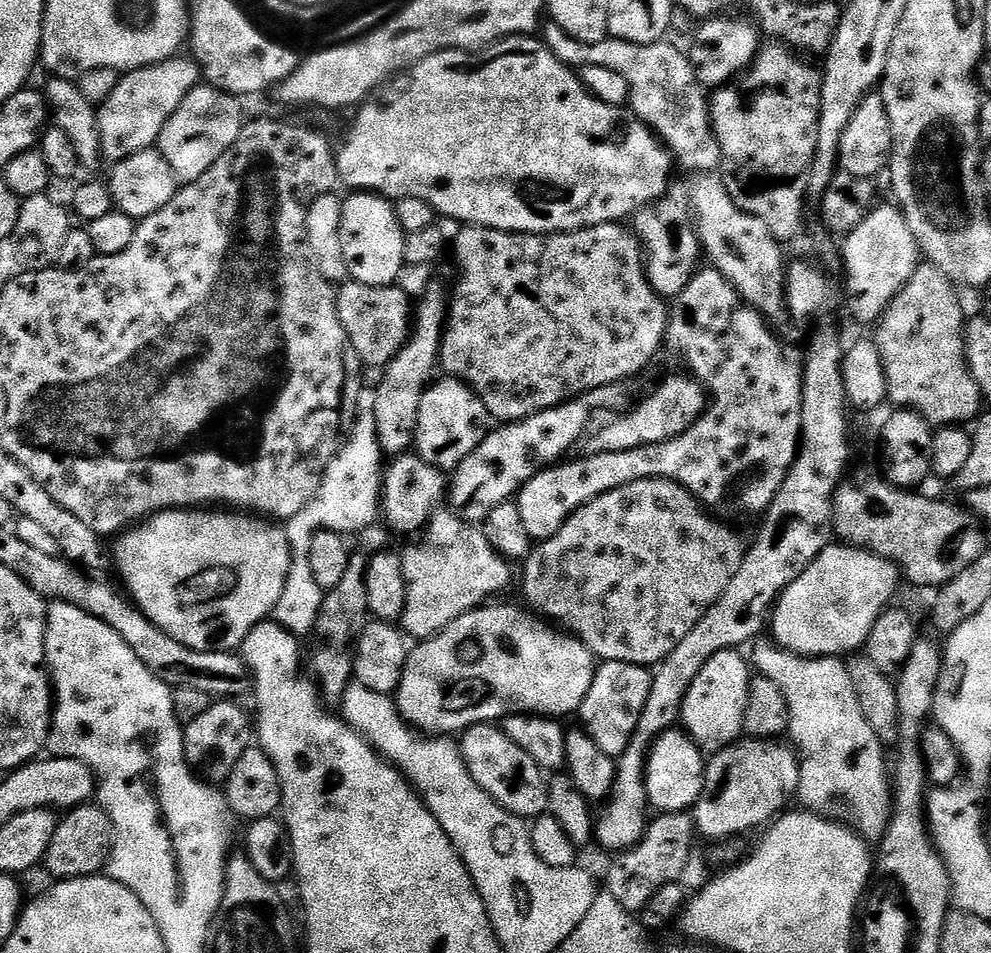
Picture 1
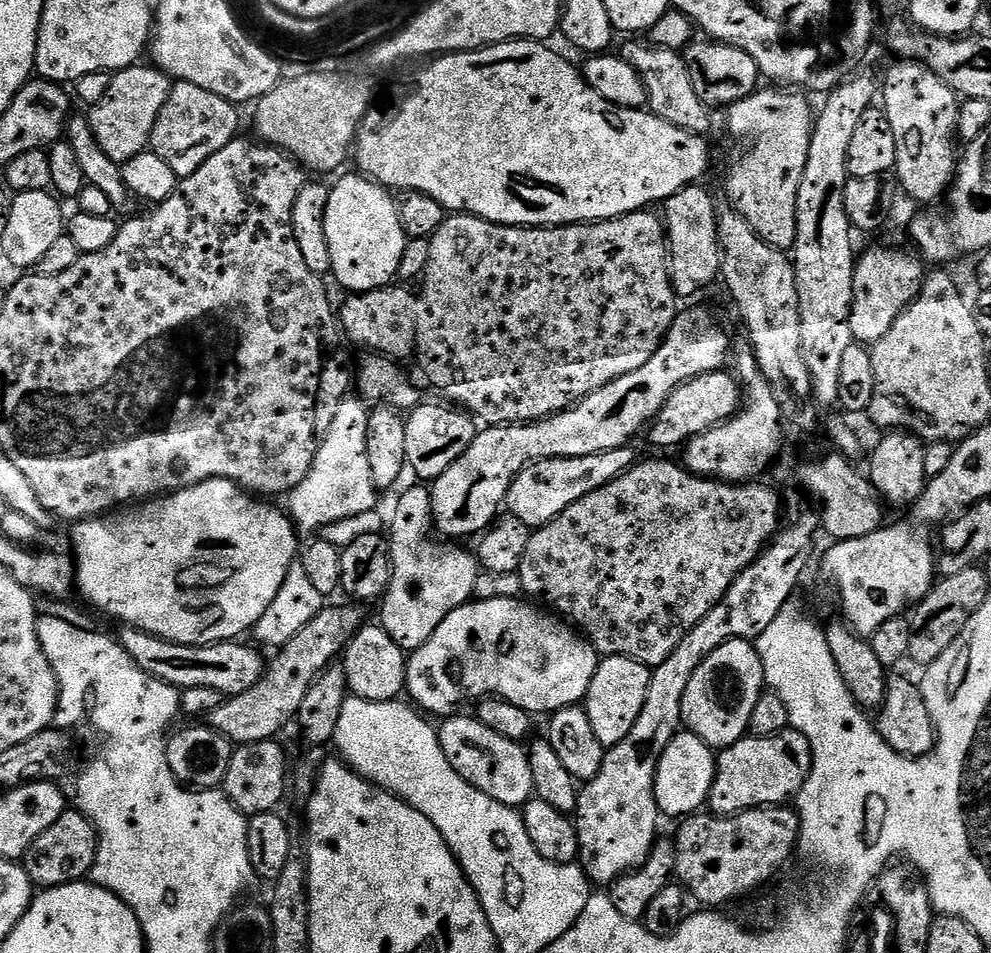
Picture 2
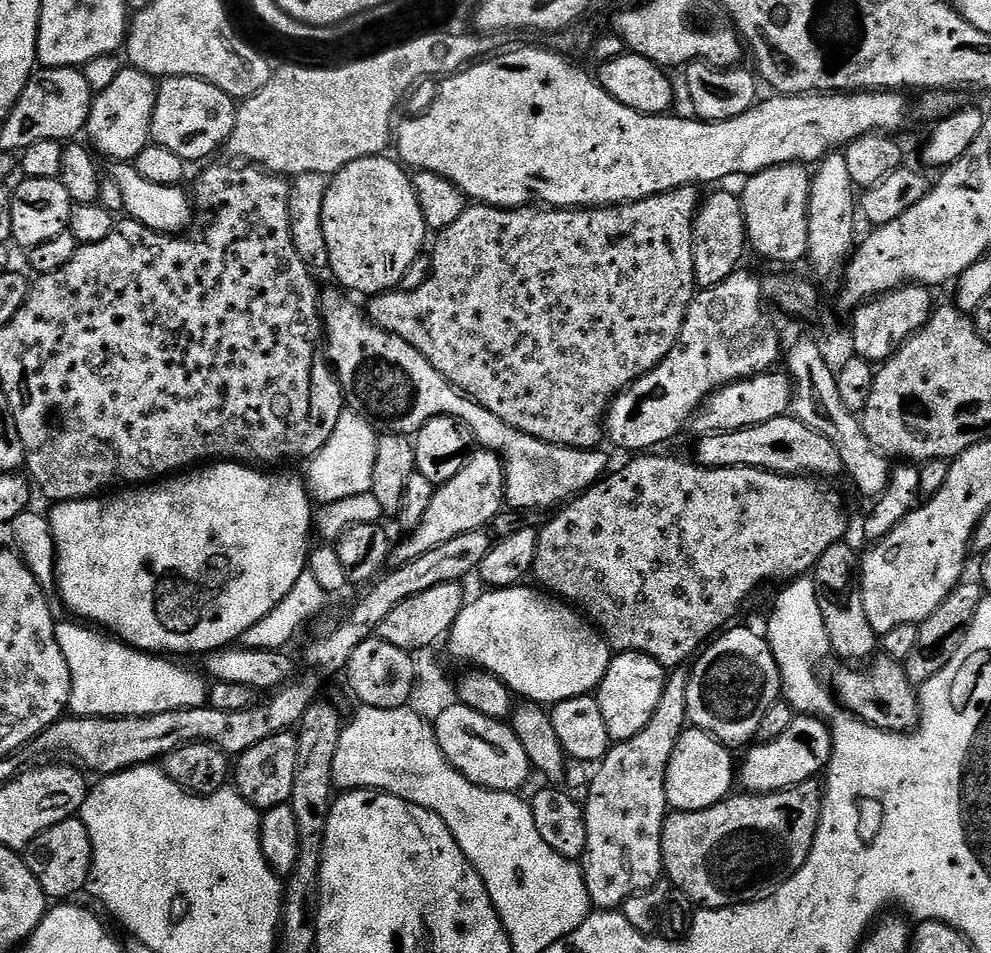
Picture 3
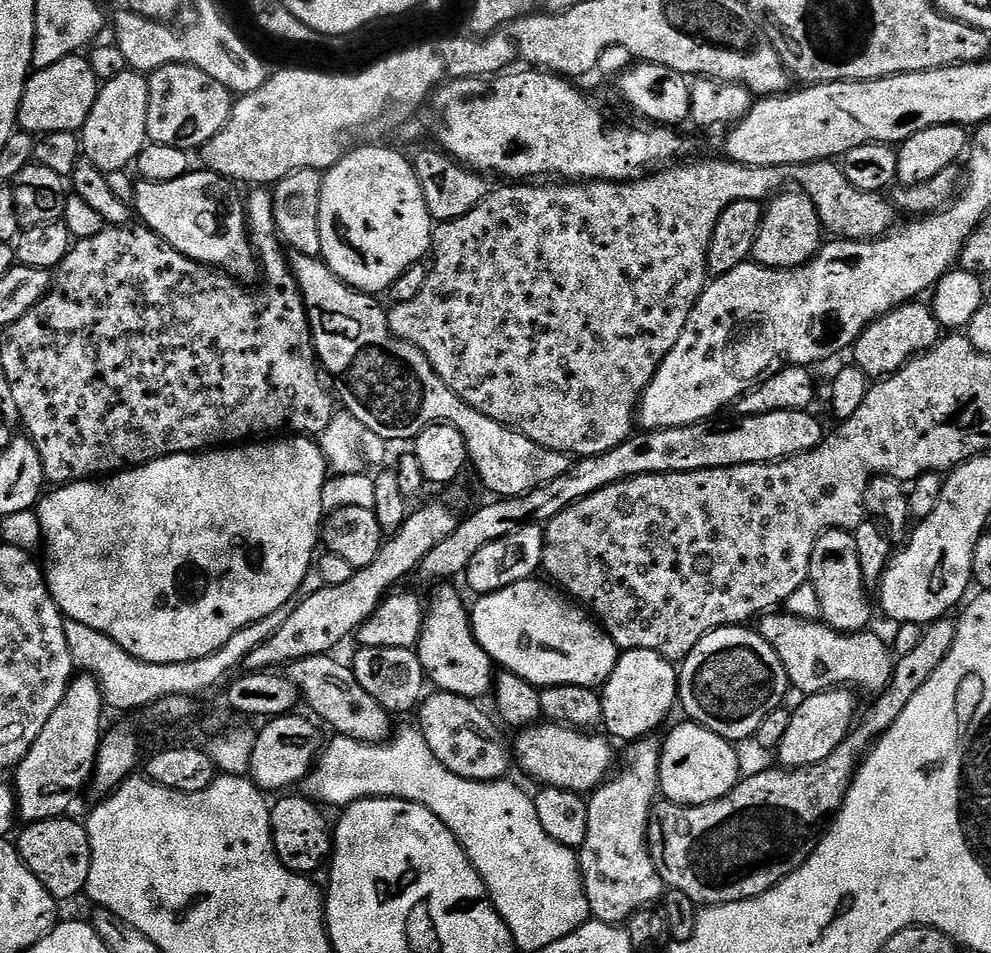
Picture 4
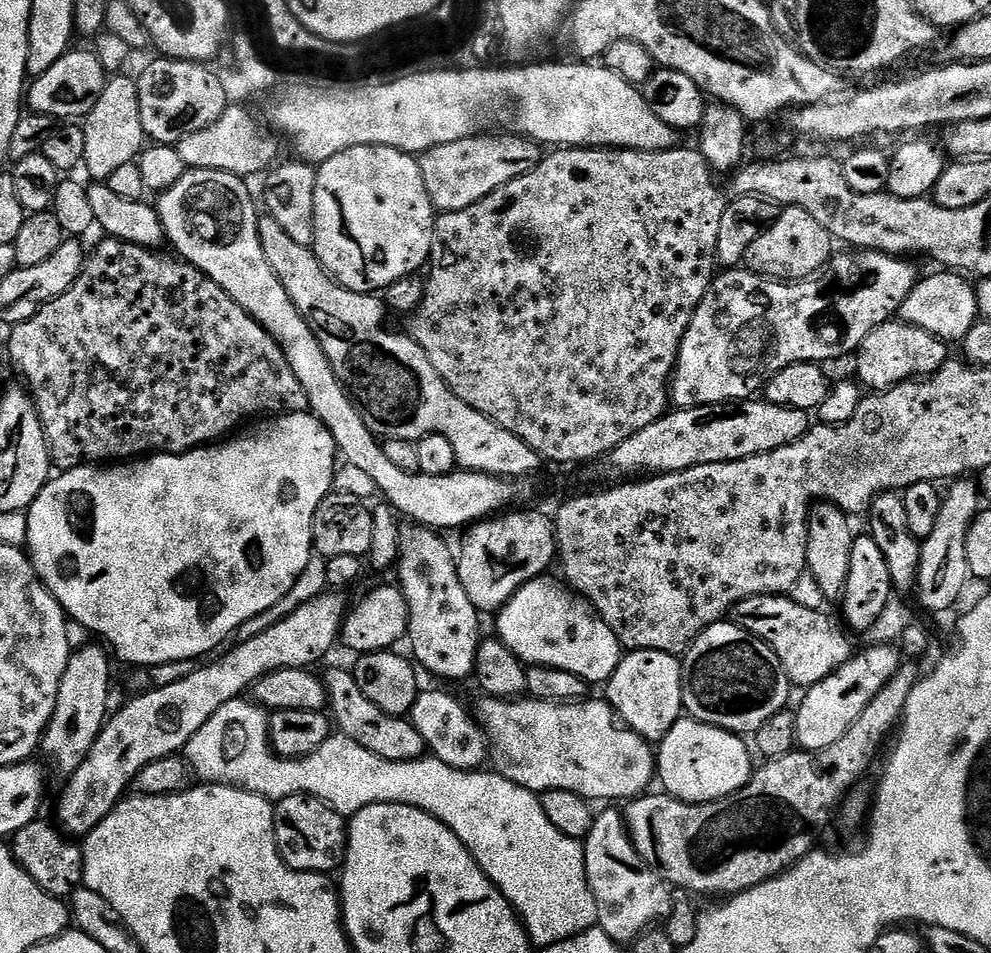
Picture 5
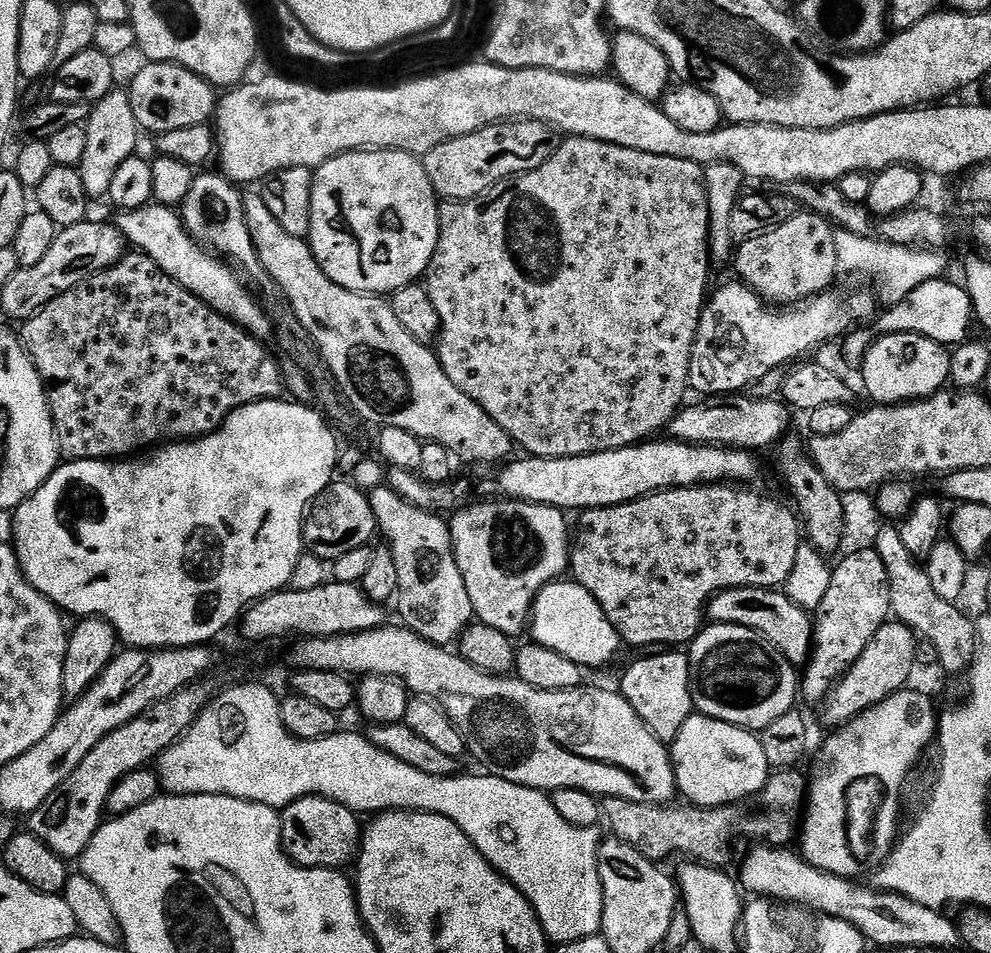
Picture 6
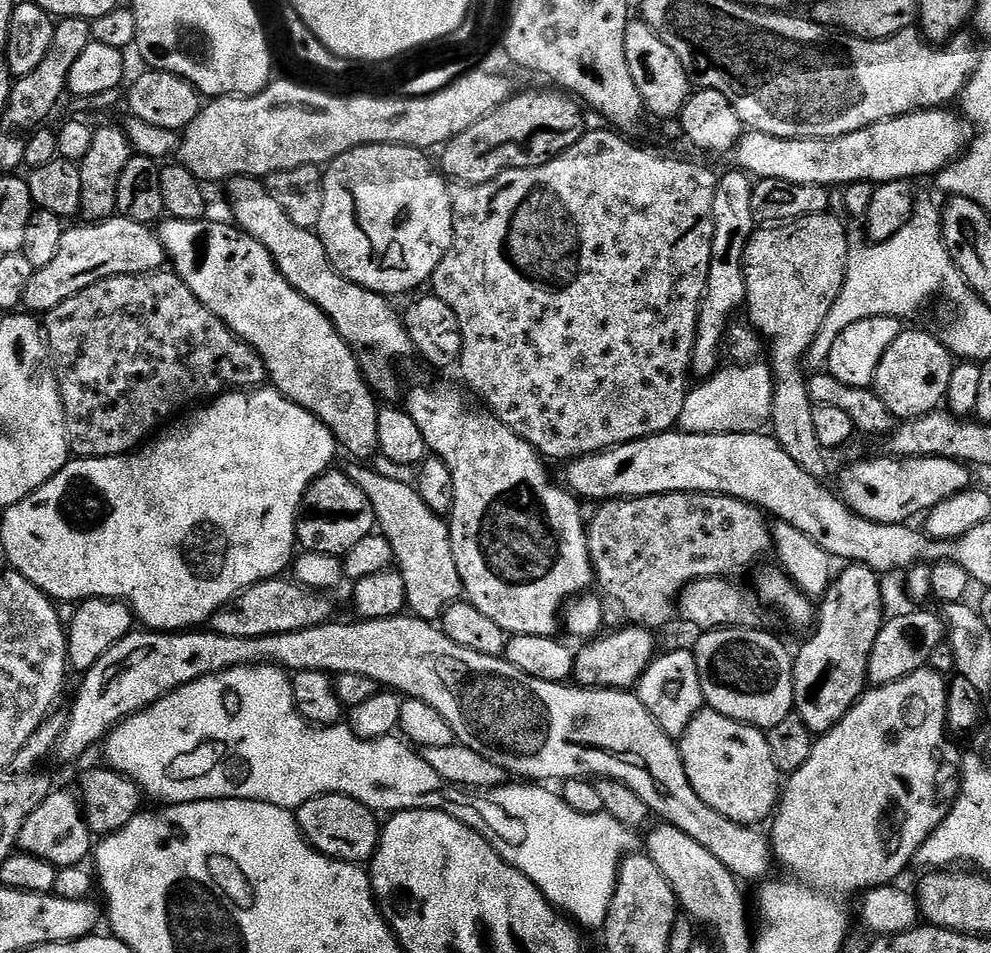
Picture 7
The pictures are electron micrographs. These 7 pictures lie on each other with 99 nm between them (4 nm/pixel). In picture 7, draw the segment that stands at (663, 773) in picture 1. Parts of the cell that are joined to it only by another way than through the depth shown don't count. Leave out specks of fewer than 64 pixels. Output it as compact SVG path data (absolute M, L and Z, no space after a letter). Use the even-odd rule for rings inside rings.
M702 710L694 722L690 722L686 734L679 737L678 747L686 766L686 778L690 778L690 786L694 786L694 794L698 794L706 806L718 810L718 814L739 824L756 826L761 823L759 820L767 821L777 811L782 795L782 774L778 766L774 766L774 754L770 754L767 735L761 729L711 710Z

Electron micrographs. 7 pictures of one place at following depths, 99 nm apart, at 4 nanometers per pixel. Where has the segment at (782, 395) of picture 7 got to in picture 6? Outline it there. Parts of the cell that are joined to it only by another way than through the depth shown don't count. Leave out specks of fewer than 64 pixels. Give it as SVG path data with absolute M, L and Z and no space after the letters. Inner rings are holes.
M801 211L790 222L780 228L765 231L760 236L752 236L739 245L735 253L734 267L740 271L739 279L748 285L753 292L758 292L769 303L778 306L794 306L812 299L817 294L827 292L836 280L836 271L842 264L842 248L836 245L837 229L825 217L815 212ZM787 435L779 443L780 468L784 480L796 500L796 510L804 525L804 532L810 545L818 549L825 556L835 555L843 536L844 508L841 493L833 487L832 483L817 468L812 458L806 455L806 442L804 438Z

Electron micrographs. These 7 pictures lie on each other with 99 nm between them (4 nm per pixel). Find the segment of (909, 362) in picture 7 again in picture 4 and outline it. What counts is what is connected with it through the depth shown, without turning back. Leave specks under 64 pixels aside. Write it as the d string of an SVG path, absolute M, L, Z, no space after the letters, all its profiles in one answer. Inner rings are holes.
M909 302L866 326L851 349L855 367L861 368L870 378L893 376L909 360L915 360L921 352L928 351L942 338L942 327L933 309L926 303Z

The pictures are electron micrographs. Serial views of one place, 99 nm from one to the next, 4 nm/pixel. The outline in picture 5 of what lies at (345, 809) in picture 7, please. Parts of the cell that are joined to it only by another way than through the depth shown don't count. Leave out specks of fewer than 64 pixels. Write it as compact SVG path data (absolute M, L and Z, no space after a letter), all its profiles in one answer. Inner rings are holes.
M291 796L275 801L274 838L280 857L295 872L332 874L344 863L348 849L348 825L345 817L335 812L326 801L316 796Z

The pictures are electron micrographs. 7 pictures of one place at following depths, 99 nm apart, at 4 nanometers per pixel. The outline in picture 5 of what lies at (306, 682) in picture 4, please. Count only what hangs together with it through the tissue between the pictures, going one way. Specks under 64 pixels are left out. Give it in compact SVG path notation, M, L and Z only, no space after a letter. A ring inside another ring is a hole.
M347 667L332 668L328 673L323 673L322 679L328 692L330 716L339 735L358 742L358 746L370 750L370 754L378 754L378 758L386 758L390 762L419 760L425 755L424 739L422 734L418 734L411 719L378 710L378 706L374 706L374 702L362 694L362 689Z

